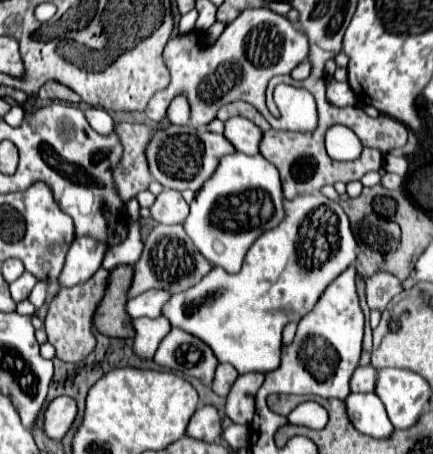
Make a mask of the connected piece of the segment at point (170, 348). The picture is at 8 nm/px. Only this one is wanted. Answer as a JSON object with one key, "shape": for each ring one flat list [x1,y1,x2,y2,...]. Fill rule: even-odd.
{"shape":[[173,327,171,333,161,341,153,359,157,365,179,371,187,377,197,377,205,385,211,385,215,367,219,365,211,347,195,339,195,335,179,331,179,327]]}

